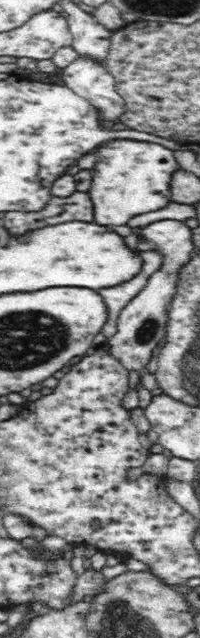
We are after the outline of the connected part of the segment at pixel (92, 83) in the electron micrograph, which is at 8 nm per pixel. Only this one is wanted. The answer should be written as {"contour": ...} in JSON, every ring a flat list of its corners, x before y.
{"contour":[[77,56,74,61,62,72,64,84,72,92,78,93,93,104,93,107,99,112,100,118,104,118,102,124,111,125,117,122,120,116,124,114,124,99,116,92,115,80,106,71,106,64,96,64,85,56]]}

